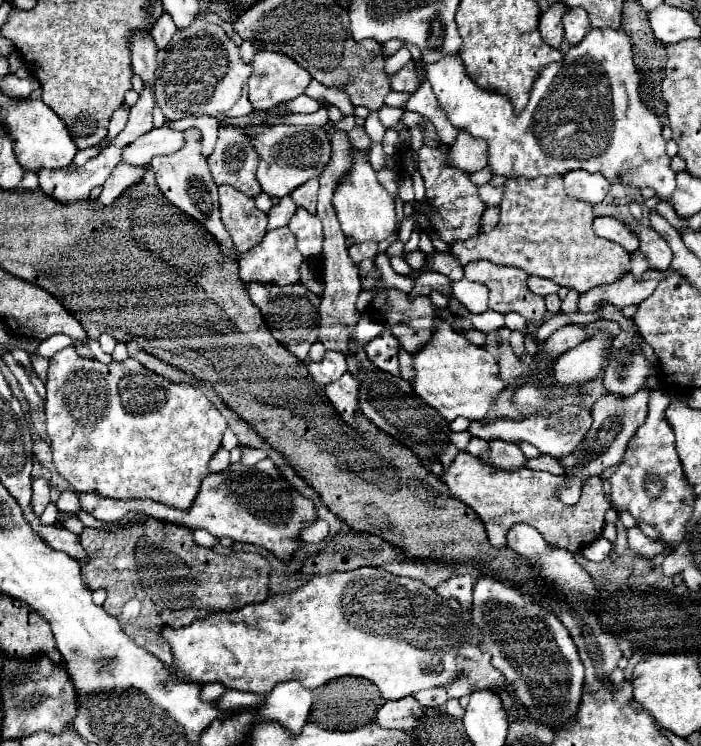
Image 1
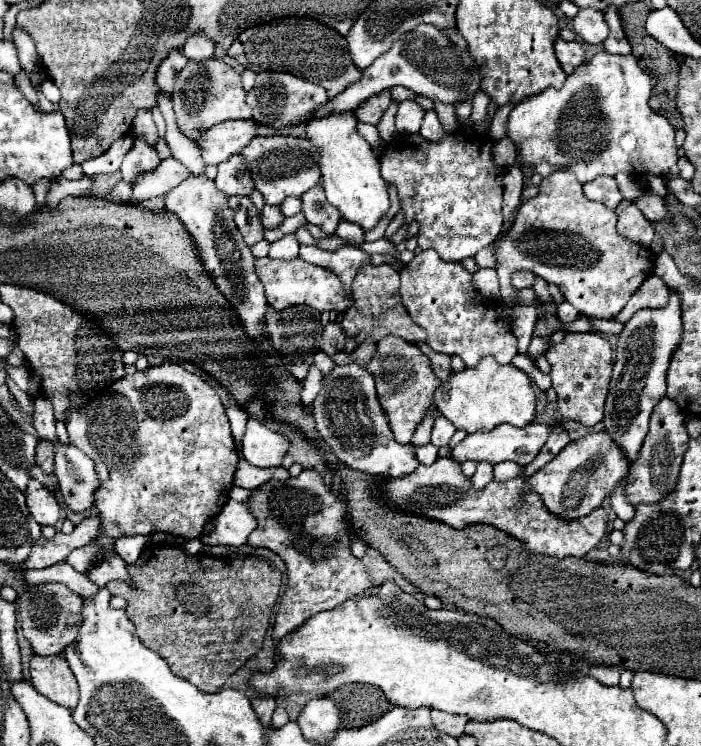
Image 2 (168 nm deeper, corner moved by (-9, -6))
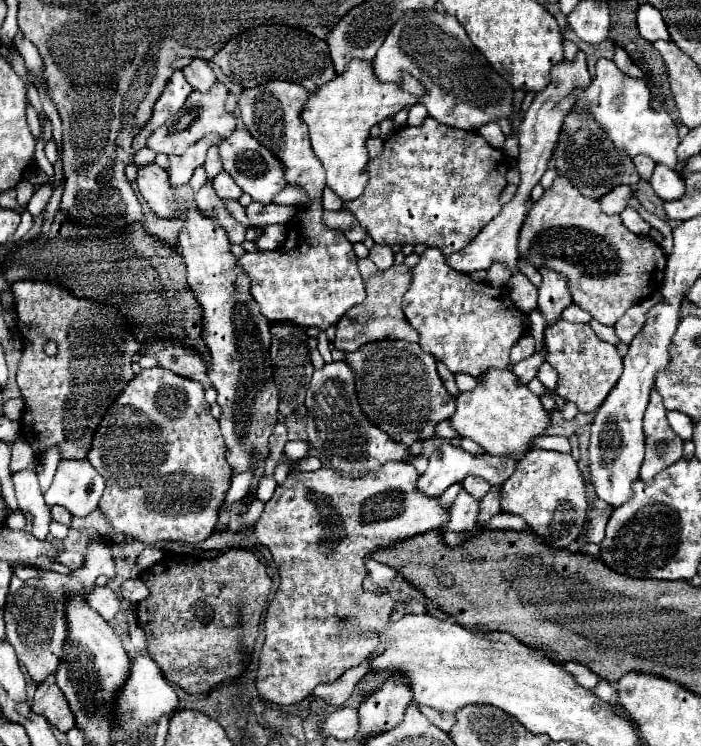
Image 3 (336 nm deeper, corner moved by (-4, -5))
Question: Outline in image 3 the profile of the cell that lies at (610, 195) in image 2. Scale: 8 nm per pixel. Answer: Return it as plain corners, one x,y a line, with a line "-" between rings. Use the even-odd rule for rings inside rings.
621,185
621,187
615,187
613,191
609,191
607,195
599,197
599,205
607,215
615,215
615,213
621,213
627,207
629,197
631,197
631,189

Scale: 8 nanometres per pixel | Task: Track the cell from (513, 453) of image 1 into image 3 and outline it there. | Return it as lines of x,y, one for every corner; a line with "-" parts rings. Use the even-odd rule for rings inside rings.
461,489
455,503
451,505
451,521
441,527
445,543
455,547
463,541
467,533
473,533
475,531
473,523
477,519
477,513
479,513
479,501
473,495
469,495
465,489

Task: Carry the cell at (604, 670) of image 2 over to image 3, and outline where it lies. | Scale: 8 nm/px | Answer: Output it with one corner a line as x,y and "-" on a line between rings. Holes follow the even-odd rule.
563,663
563,669
569,671
577,679
577,683
581,683
587,689
595,689
599,683
599,677
581,663

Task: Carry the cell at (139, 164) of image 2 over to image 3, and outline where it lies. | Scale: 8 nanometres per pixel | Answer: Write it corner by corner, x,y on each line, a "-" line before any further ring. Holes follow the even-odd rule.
155,163
137,167
137,187
145,201
159,217
177,217
181,215
177,203
173,201
173,187
167,181
165,169

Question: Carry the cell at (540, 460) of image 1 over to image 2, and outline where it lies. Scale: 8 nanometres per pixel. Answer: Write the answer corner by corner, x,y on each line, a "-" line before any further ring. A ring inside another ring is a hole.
504,462
500,466
494,466
494,480
496,482
506,482
510,478
516,478
520,474
520,470
522,470
520,464
508,464
508,462

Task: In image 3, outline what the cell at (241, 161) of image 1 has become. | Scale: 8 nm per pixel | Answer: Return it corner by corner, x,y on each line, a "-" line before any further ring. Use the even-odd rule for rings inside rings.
221,171
213,179
213,187
221,199
239,199
243,195
243,191
239,191
239,185
231,179
231,175
227,175
227,171

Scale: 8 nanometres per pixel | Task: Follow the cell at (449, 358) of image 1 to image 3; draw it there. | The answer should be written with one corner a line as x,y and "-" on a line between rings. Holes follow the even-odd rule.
487,369
475,389
457,395
457,409
449,419
451,427
461,435
479,443
491,455
515,455
517,459
527,453
531,439
543,435
549,425
549,413
543,409
537,395
533,395
525,383
515,379
509,369

